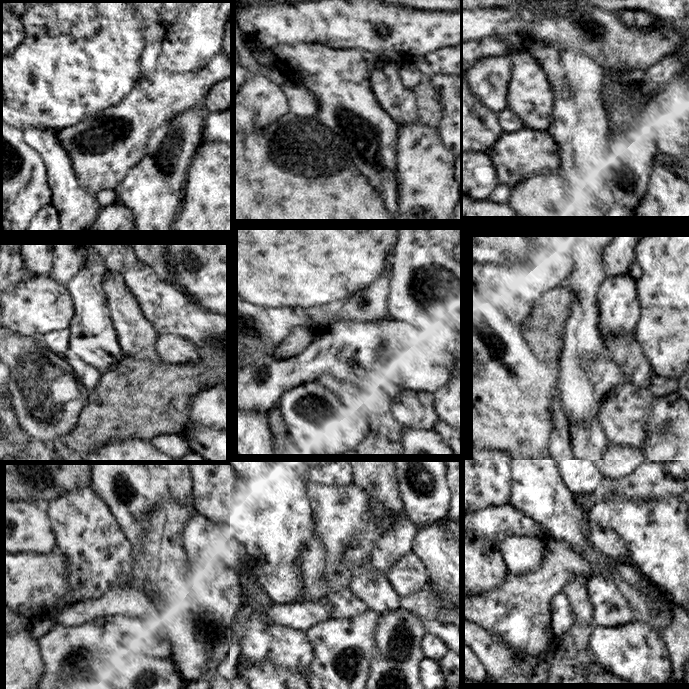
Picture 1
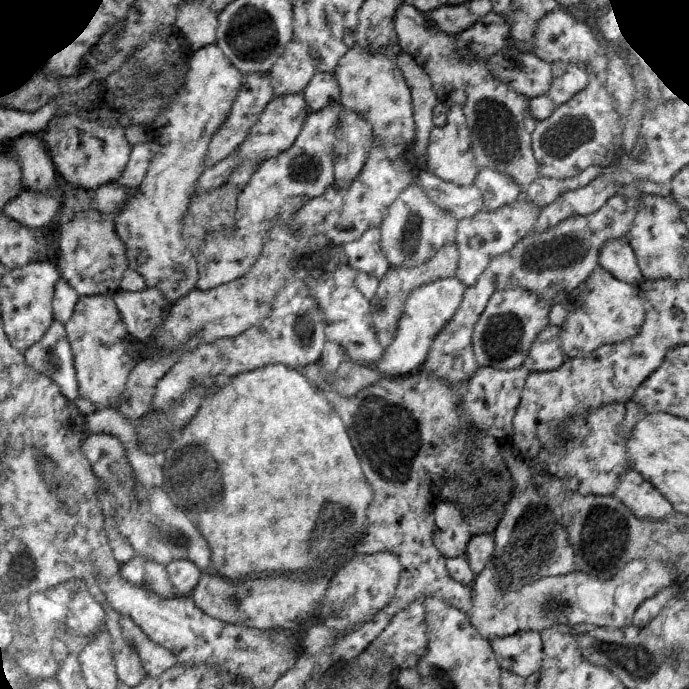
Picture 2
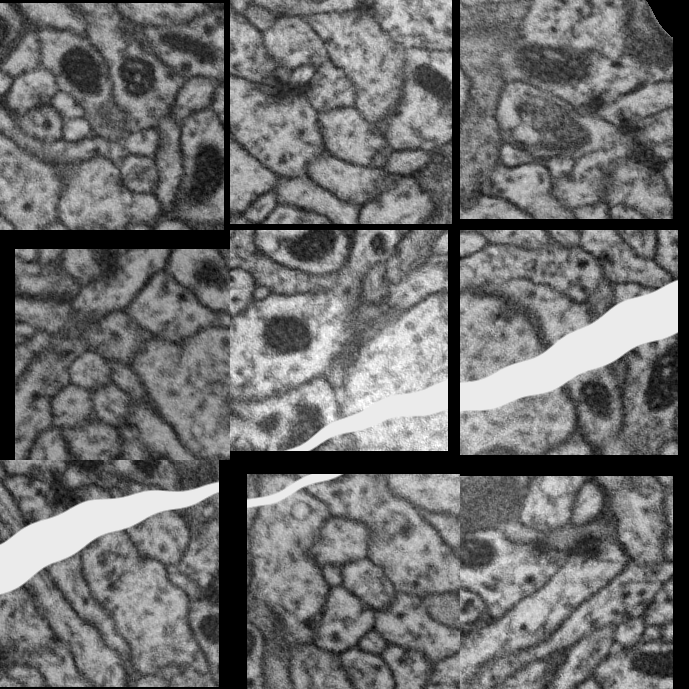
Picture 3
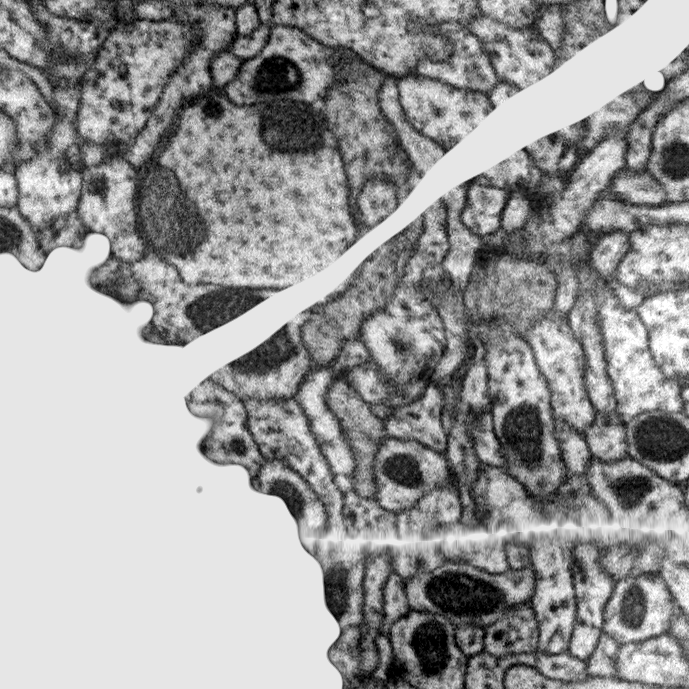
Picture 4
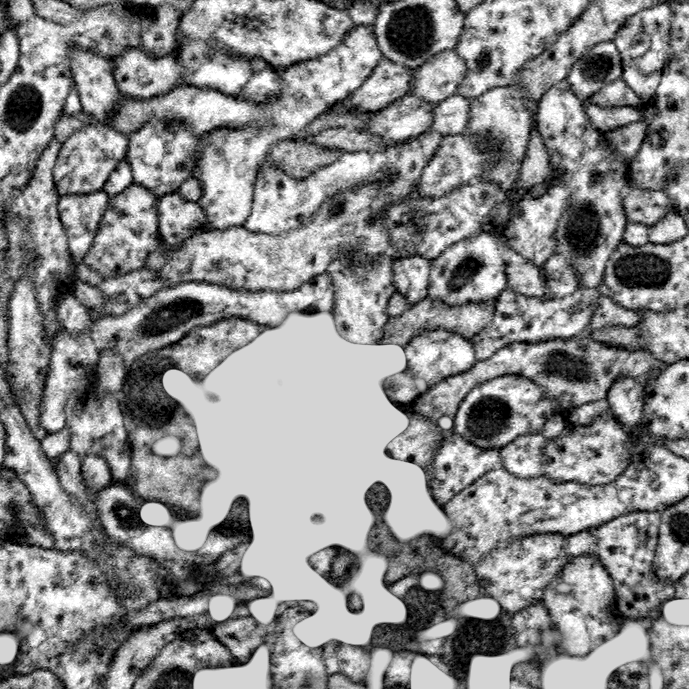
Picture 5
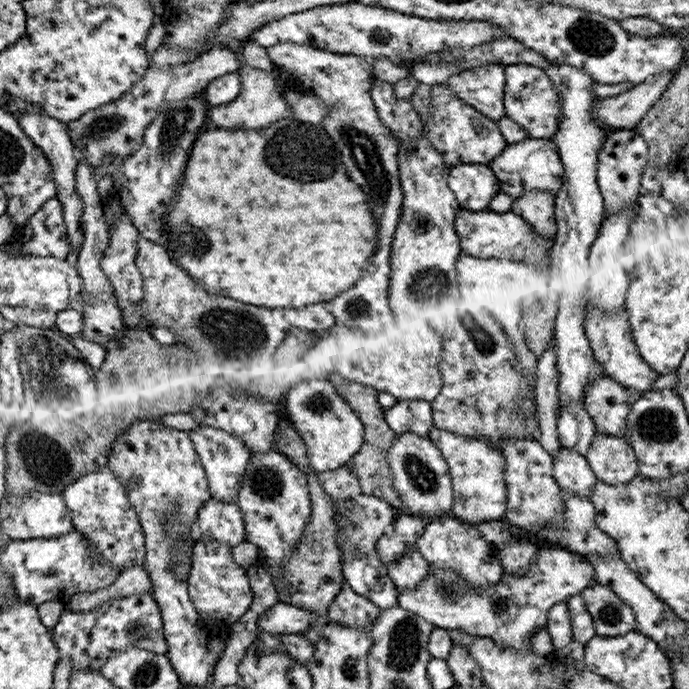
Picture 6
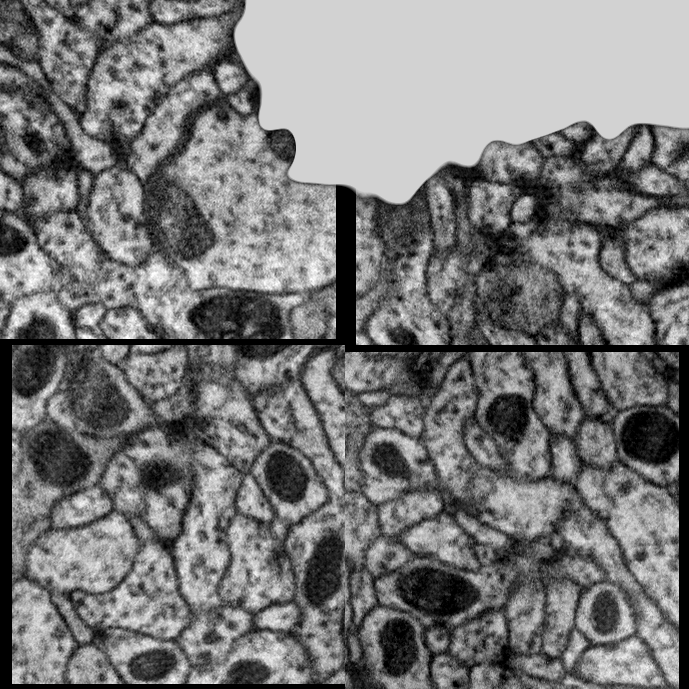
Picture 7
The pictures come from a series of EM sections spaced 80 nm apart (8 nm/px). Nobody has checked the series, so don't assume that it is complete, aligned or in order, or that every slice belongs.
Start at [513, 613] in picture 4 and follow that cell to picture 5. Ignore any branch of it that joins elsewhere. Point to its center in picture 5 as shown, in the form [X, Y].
[648, 207]

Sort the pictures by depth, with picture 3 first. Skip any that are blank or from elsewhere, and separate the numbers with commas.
3, 1, 6, 5, 2, 7, 4

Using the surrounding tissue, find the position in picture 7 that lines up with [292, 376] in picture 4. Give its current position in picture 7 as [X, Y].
[300, 353]

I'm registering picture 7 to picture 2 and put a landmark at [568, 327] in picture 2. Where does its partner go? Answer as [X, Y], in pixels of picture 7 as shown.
[253, 537]

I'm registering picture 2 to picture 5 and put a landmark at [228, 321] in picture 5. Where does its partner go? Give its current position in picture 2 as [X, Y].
[231, 379]

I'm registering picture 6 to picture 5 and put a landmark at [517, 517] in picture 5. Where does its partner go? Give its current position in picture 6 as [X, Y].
[168, 506]

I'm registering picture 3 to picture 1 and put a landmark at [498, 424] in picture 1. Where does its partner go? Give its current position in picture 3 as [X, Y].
[201, 374]

